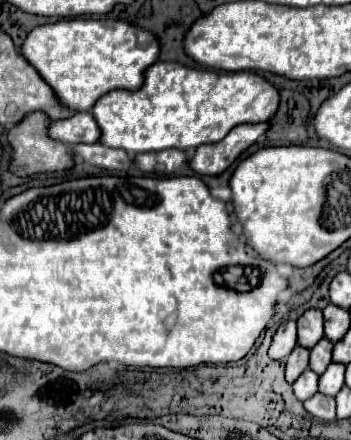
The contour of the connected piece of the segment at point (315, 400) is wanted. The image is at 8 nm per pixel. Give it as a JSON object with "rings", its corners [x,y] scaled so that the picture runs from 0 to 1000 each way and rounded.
{"rings":[[[903,891],[880,909],[869,909],[863,923],[909,955],[954,955],[954,909],[943,900],[920,900],[915,891]]]}

